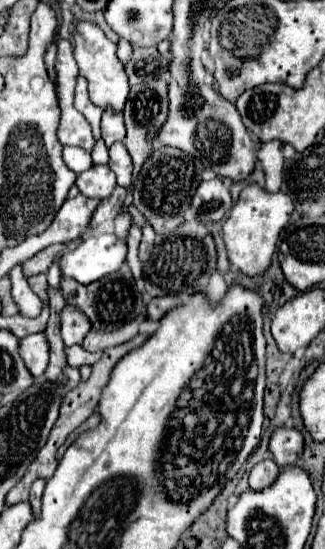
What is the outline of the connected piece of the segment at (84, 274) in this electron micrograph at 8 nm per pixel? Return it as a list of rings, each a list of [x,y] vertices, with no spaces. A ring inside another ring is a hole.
[[[100,234],[98,238],[88,238],[82,240],[76,250],[64,254],[60,258],[60,272],[66,274],[68,278],[74,278],[76,282],[90,284],[102,276],[108,276],[112,272],[118,272],[122,264],[126,262],[126,242],[120,240],[116,234]]]

